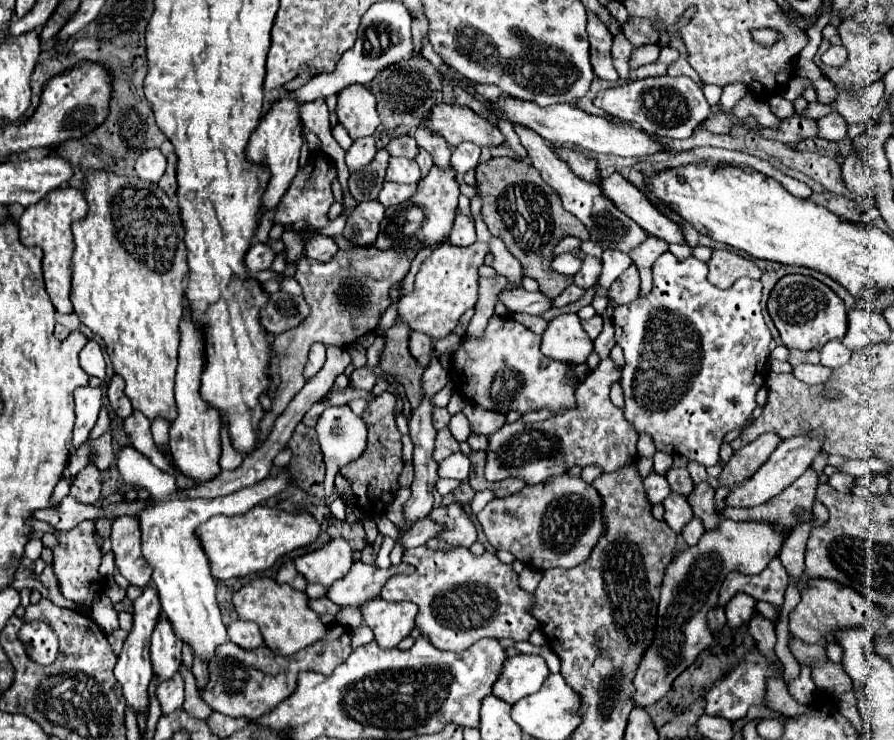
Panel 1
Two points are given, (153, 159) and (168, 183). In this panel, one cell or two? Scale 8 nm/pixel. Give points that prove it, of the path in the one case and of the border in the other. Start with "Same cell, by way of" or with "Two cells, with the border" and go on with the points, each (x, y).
Two cells, with the border (158, 184), (158, 182), (161, 180), (161, 177), (163, 177), (163, 175), (165, 174), (168, 158)

